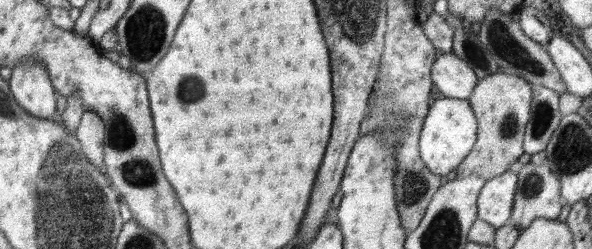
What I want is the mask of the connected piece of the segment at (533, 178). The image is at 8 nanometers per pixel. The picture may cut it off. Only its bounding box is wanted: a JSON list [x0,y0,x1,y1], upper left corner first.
[509,163,566,229]

